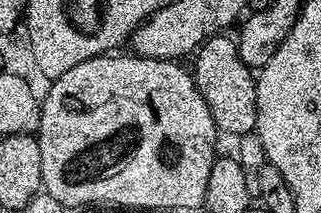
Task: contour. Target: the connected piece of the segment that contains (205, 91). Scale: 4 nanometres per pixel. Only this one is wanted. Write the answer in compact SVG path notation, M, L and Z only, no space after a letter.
M227 36L207 39L194 55L193 77L201 96L207 102L209 112L215 121L216 131L234 136L252 133L257 124L257 78L250 66L244 64L239 47Z

